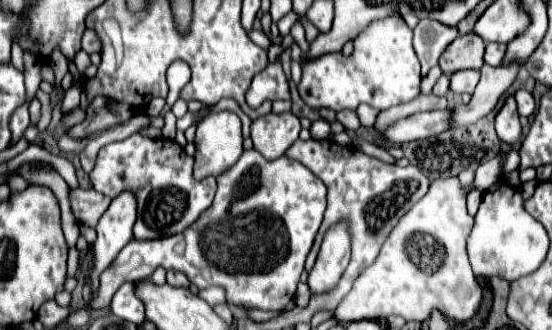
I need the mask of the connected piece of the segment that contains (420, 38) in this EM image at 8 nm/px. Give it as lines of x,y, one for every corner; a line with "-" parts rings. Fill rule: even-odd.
420,20
414,28
414,50
422,64
422,76
428,74
430,68
438,64
442,52
452,44
458,30
448,28
436,20

